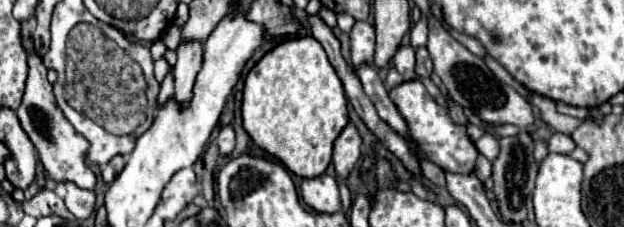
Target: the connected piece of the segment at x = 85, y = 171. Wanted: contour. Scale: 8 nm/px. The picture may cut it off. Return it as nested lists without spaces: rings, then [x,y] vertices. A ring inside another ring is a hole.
[[[22,22],[20,24],[20,36],[22,36],[22,46],[28,52],[28,80],[26,80],[26,92],[24,92],[24,100],[18,108],[18,118],[20,124],[24,128],[24,132],[30,136],[30,140],[34,142],[40,160],[48,172],[50,178],[54,178],[56,182],[74,182],[80,188],[92,190],[96,184],[96,176],[94,172],[88,168],[86,164],[86,150],[88,150],[88,142],[84,136],[76,134],[76,130],[72,128],[72,124],[64,118],[62,110],[58,108],[54,94],[52,94],[52,86],[46,80],[46,66],[42,62],[42,58],[36,54],[34,46],[32,46],[32,36],[30,36],[30,24]]]

